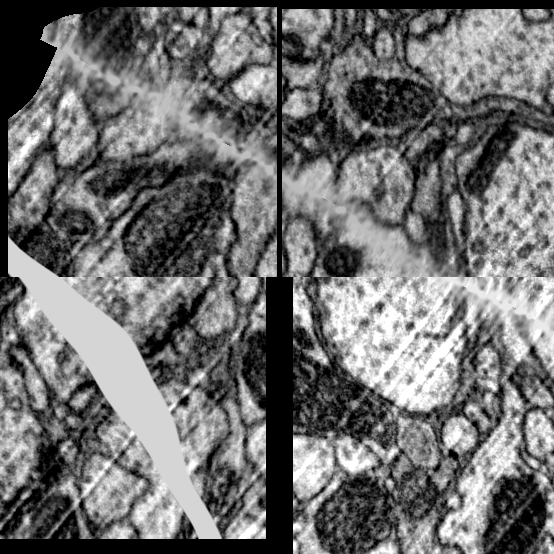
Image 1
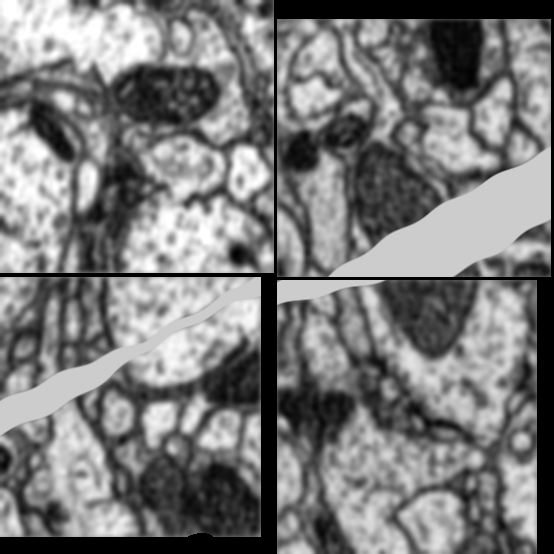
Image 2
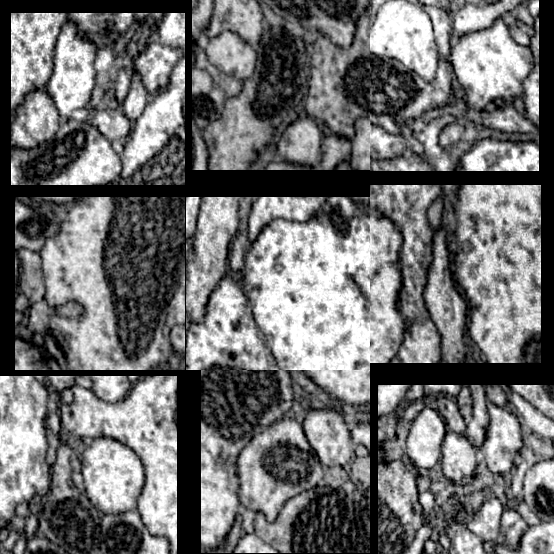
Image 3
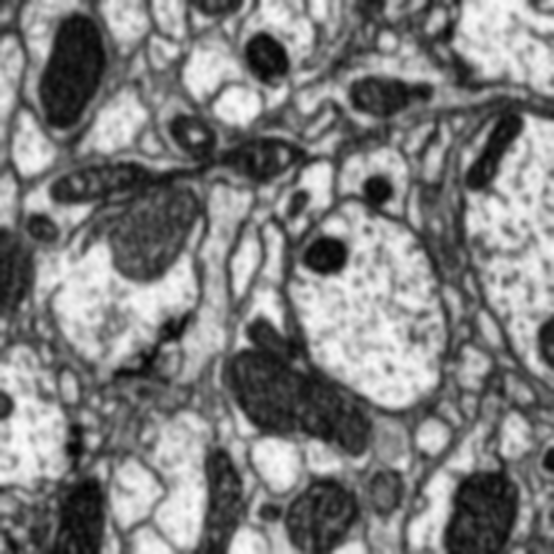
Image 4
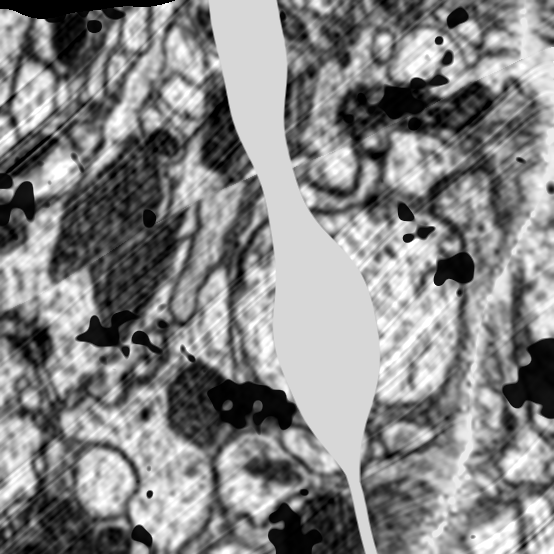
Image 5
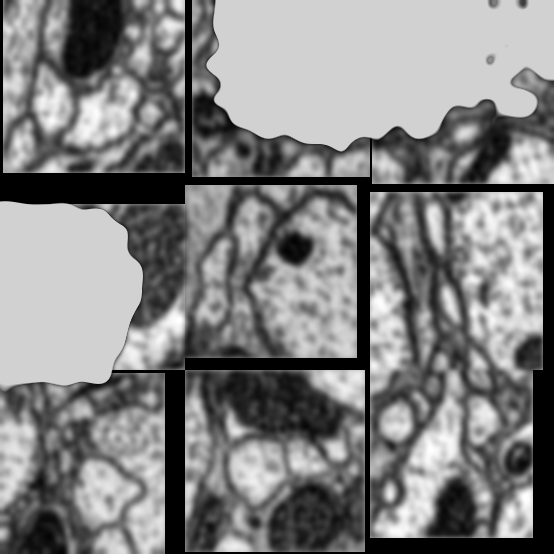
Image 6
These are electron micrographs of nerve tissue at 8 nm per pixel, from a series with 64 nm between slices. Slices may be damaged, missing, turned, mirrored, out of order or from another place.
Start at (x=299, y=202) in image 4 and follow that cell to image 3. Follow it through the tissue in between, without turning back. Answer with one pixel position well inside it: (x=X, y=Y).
(x=302, y=143)

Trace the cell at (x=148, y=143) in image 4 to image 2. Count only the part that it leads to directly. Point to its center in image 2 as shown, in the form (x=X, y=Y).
(x=408, y=132)

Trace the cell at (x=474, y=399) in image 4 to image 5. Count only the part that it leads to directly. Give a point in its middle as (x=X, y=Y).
(x=491, y=362)

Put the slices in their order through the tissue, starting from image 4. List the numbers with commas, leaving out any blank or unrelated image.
4, 1, 6, 2, 5, 3

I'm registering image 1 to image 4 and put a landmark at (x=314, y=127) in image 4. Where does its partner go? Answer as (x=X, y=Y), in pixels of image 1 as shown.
(x=316, y=131)

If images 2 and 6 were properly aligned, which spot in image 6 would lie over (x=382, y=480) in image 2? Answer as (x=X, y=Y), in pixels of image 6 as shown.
(x=151, y=450)

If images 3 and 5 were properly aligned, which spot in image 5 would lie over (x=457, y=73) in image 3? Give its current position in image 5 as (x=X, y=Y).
(x=522, y=84)

